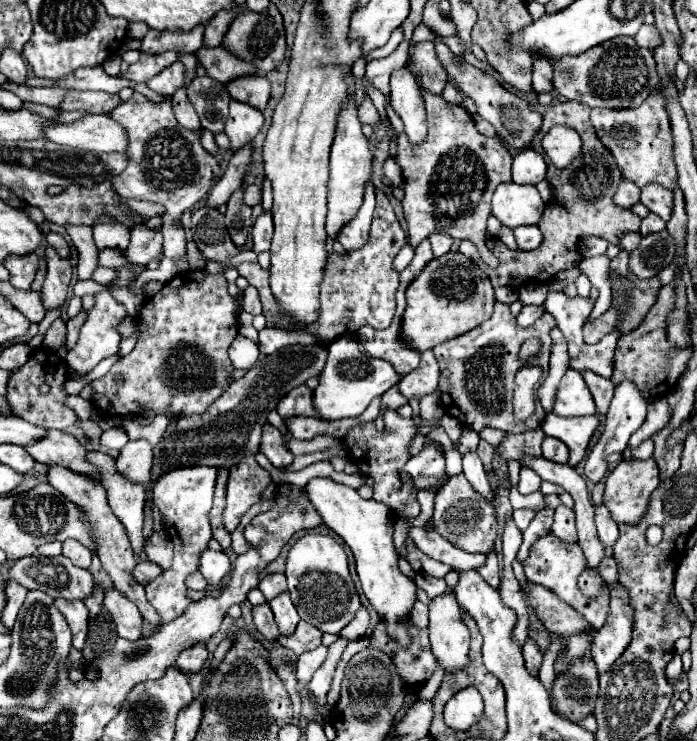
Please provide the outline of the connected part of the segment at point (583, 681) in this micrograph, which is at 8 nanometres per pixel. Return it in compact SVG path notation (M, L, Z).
M586 652L584 656L572 660L566 672L556 674L552 688L548 690L552 710L560 718L580 724L592 714L600 690L598 682L598 668L590 652Z

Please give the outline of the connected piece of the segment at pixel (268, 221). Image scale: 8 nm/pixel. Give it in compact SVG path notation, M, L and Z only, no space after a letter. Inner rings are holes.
M262 212L252 226L252 240L254 240L254 252L256 254L260 254L264 250L270 250L272 232L274 232L272 212Z

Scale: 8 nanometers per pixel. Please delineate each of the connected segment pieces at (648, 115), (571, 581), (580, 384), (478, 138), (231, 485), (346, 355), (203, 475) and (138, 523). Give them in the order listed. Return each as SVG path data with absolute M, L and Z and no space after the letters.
M650 94L644 104L628 110L602 110L594 108L590 116L592 126L596 128L602 144L612 152L622 178L632 180L638 188L648 182L658 182L666 188L676 186L676 166L672 158L672 134L670 120L664 110L664 100L660 94Z
M548 534L544 538L540 538L532 550L530 550L530 556L528 560L524 562L524 572L528 576L530 582L534 584L542 584L544 588L552 590L560 600L564 600L568 606L572 606L574 610L582 612L582 616L598 630L604 626L604 620L608 616L608 602L606 596L596 596L596 598L588 598L580 592L578 588L578 576L584 572L586 568L586 560L584 560L584 554L580 550L578 544L566 544L562 540L558 540L556 536Z
M568 370L556 390L554 410L556 416L590 416L596 412L590 390L580 372Z
M422 90L426 100L426 112L428 112L428 138L420 148L412 148L408 144L406 136L398 138L398 150L396 150L396 162L402 168L404 176L404 218L408 222L408 234L410 244L416 248L420 240L426 240L432 234L446 234L454 240L470 240L478 248L480 258L484 260L490 252L484 244L486 240L486 220L490 216L490 200L500 182L510 182L510 166L512 166L512 154L504 146L500 138L486 138L482 136L470 114L462 108L456 110L456 106L450 106L442 96L432 96L426 90Z
M252 456L230 468L224 510L224 526L228 532L232 532L236 524L240 524L242 514L262 498L270 482L270 472L260 468Z
M340 336L340 340L334 340L328 344L328 362L318 378L318 386L314 388L312 404L322 420L334 422L334 420L344 420L362 414L368 404L372 402L374 396L384 394L390 386L400 382L400 374L394 372L392 364L378 360L378 358L368 358L368 354L360 348L356 336Z
M188 466L188 468L174 468L166 472L164 476L158 476L154 484L154 504L164 516L164 532L170 534L174 544L174 564L164 570L156 580L146 584L146 598L154 606L154 610L160 614L160 624L154 626L154 630L148 636L154 636L164 624L176 620L192 600L188 598L186 578L192 572L198 572L200 556L204 550L208 550L208 542L212 538L208 512L212 508L212 496L216 486L218 468L214 466Z
M88 452L88 460L100 468L100 484L106 488L108 504L114 516L124 524L130 538L134 556L140 560L144 546L142 522L144 522L144 488L120 476L114 466L114 458L102 452Z

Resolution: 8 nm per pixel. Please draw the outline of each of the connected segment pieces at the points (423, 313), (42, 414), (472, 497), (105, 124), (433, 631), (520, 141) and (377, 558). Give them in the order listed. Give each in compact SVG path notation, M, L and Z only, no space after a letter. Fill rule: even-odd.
M452 250L428 262L422 274L408 286L406 300L408 306L402 318L402 336L420 352L480 326L492 316L496 302L488 276L470 258Z
M34 350L28 358L26 364L10 370L8 376L8 386L6 386L6 402L12 410L14 416L22 416L24 420L28 420L30 424L42 426L42 428L58 428L58 430L66 430L70 426L74 426L78 422L78 416L72 408L66 406L66 398L68 394L64 392L64 382L70 378L70 370L66 366L66 362L48 350ZM42 382L50 384L50 394L40 396L38 394L38 386Z
M464 474L450 476L448 482L438 490L432 522L436 526L436 532L440 532L440 536L444 536L450 544L466 552L492 552L494 550L494 540L498 536L496 502L484 500L484 496L478 496L476 490L468 484Z
M88 114L72 124L48 124L44 138L84 152L124 152L128 146L124 128L106 114Z
M440 594L428 604L428 634L436 660L446 672L464 668L468 664L470 632L464 624L462 608L454 594Z
M436 40L436 56L438 56L438 60L444 64L450 82L454 82L464 96L468 96L468 98L474 100L474 104L478 106L478 114L496 128L498 136L500 136L502 140L506 140L506 146L518 148L518 150L530 146L534 134L536 134L536 132L540 130L540 126L542 126L542 116L528 106L526 98L504 90L504 88L498 84L498 80L494 80L490 74L474 68L474 66L468 64L462 56L456 56L456 54L454 54L444 42L440 42L440 40Z
M312 478L304 490L310 504L316 506L322 522L350 546L356 558L356 570L362 590L376 612L382 616L382 620L388 624L388 634L396 642L406 646L410 642L410 636L404 620L410 618L412 604L416 602L416 586L412 578L404 576L398 570L398 554L392 542L394 516L390 514L388 506L376 500L364 500L354 488L338 484L332 478Z

